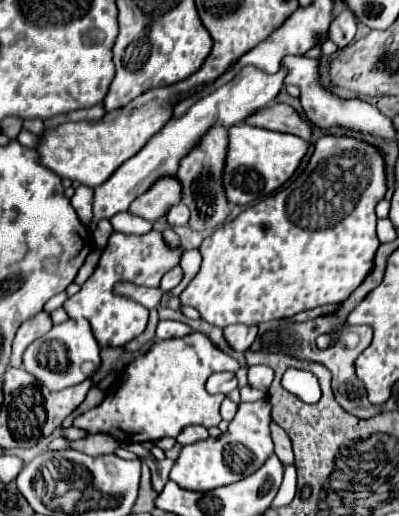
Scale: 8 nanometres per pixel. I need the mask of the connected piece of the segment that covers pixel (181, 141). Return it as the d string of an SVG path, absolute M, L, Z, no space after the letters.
M252 66L244 68L232 82L224 84L214 94L192 104L184 116L172 118L160 132L156 132L148 140L148 144L136 156L132 156L128 162L124 162L124 166L120 166L104 184L94 188L94 202L92 202L94 216L88 222L88 228L94 232L102 218L112 218L118 212L128 210L130 204L140 194L148 192L154 186L154 182L158 182L160 178L176 178L176 172L180 168L180 160L200 144L200 140L204 138L204 134L210 128L214 128L214 126L232 128L236 124L246 122L246 118L252 116L254 112L272 104L276 94L282 88L284 74L286 74L284 68L280 68L276 74L264 74L262 70L256 70Z

